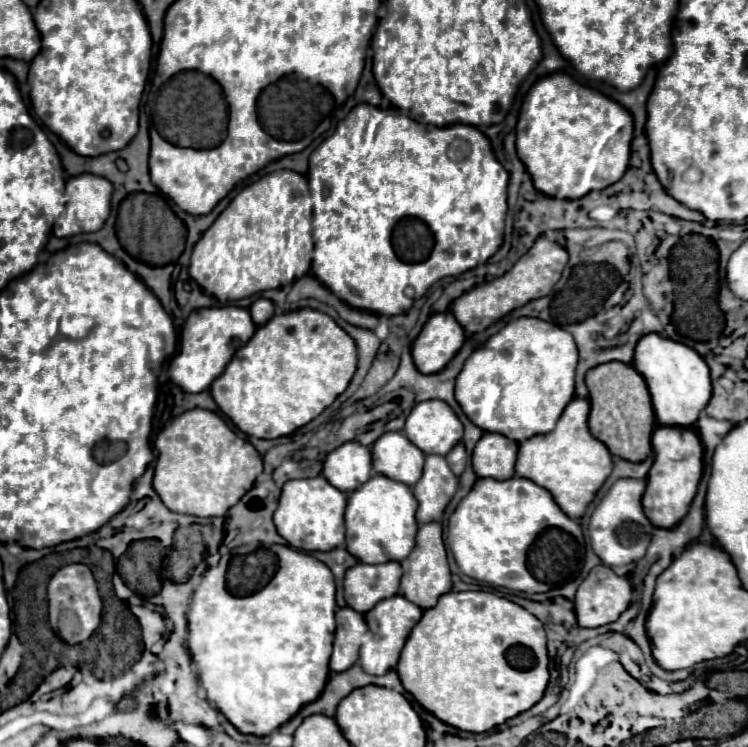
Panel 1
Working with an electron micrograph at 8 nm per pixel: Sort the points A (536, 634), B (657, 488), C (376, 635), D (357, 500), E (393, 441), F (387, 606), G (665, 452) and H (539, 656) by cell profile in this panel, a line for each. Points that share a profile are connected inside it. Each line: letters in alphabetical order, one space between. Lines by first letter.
A H
B G
C F
D
E

